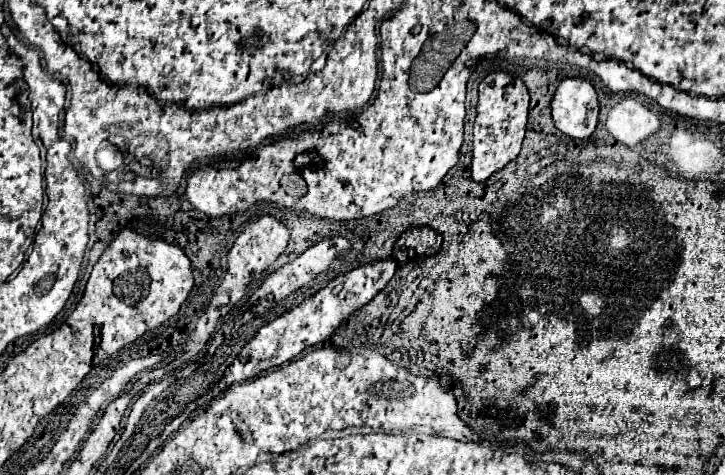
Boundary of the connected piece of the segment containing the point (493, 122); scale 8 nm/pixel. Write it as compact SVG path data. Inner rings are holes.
M494 72L480 82L480 100L476 108L478 116L474 122L474 148L470 164L474 182L486 182L494 172L502 170L508 162L516 160L526 134L528 98L530 96L522 80L506 72Z

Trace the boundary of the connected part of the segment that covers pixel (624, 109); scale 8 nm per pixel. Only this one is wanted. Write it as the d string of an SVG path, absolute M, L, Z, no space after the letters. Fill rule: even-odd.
M630 98L618 102L610 110L606 126L618 142L626 146L636 146L660 130L660 120L654 112Z

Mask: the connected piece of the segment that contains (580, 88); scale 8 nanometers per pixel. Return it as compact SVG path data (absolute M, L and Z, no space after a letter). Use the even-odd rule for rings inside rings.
M566 78L552 100L554 126L570 138L588 140L598 124L598 96L588 80Z

